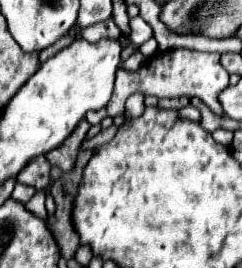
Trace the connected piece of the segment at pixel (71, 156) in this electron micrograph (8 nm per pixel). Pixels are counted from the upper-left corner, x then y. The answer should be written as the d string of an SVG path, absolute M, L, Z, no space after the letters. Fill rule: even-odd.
M81 120L79 126L77 126L77 130L73 130L73 134L65 140L65 146L61 146L57 150L51 150L45 158L53 166L61 168L61 172L71 172L75 168L75 162L77 162L79 146L81 146L81 142L83 142L83 138L85 138L85 134L87 134L89 128L91 128L91 124L87 120Z

